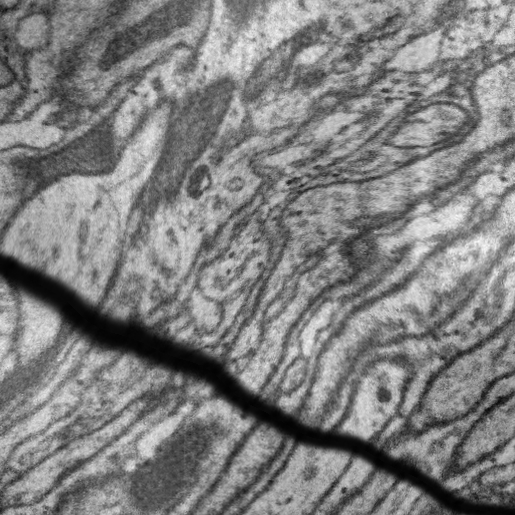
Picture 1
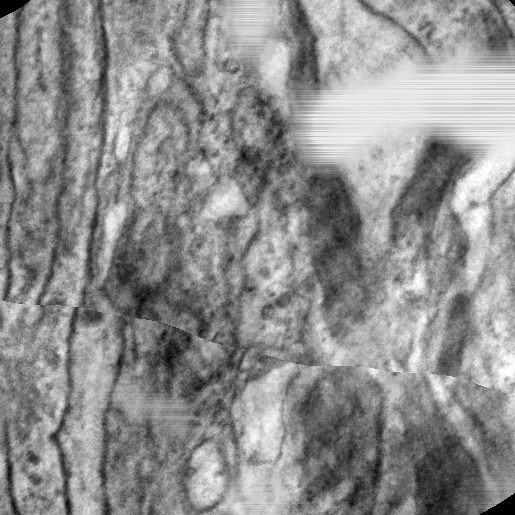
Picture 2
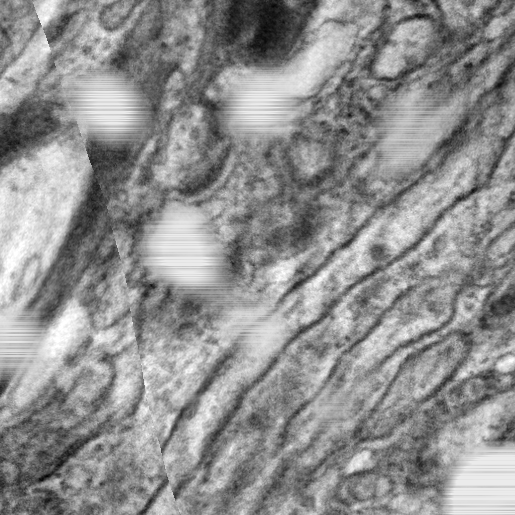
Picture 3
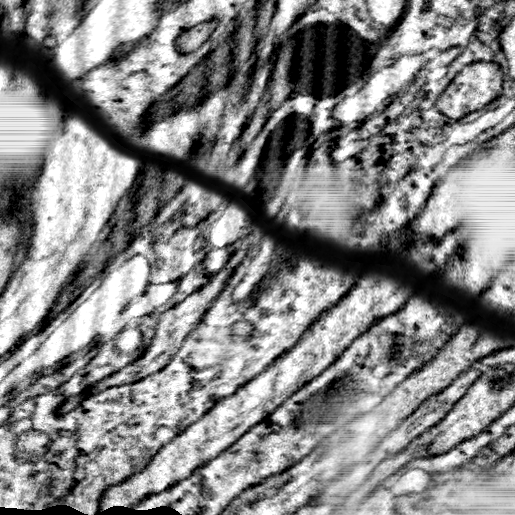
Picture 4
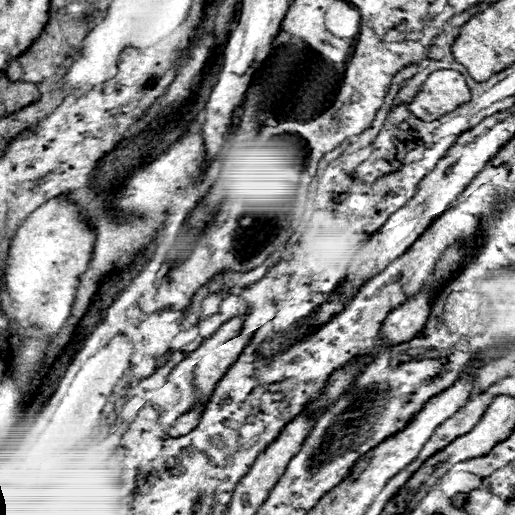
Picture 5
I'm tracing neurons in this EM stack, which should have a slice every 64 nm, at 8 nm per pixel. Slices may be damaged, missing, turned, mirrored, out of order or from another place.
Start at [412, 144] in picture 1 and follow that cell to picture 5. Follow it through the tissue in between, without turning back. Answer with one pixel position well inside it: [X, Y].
[446, 90]

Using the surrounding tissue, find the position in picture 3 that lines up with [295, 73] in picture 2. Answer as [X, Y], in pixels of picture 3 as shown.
[49, 314]

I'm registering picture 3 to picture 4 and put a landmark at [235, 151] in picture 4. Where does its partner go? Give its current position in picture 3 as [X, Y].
[176, 119]

